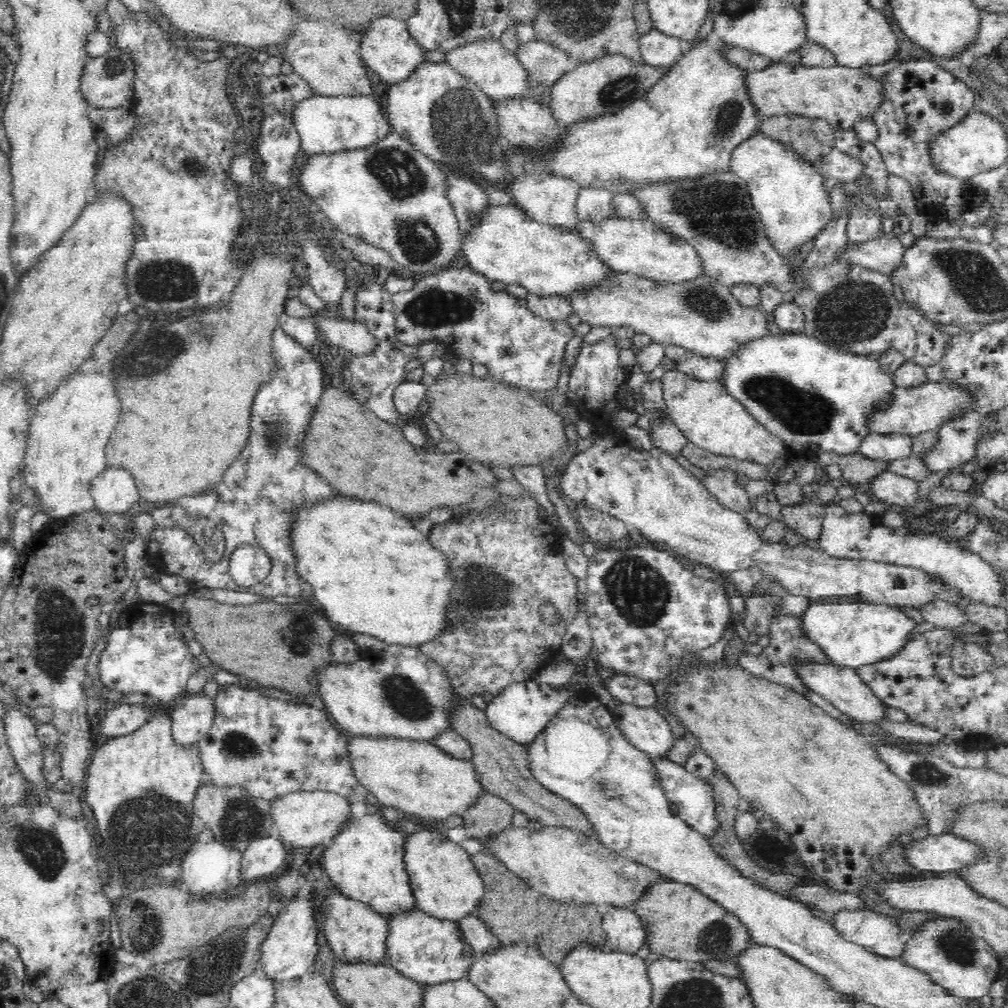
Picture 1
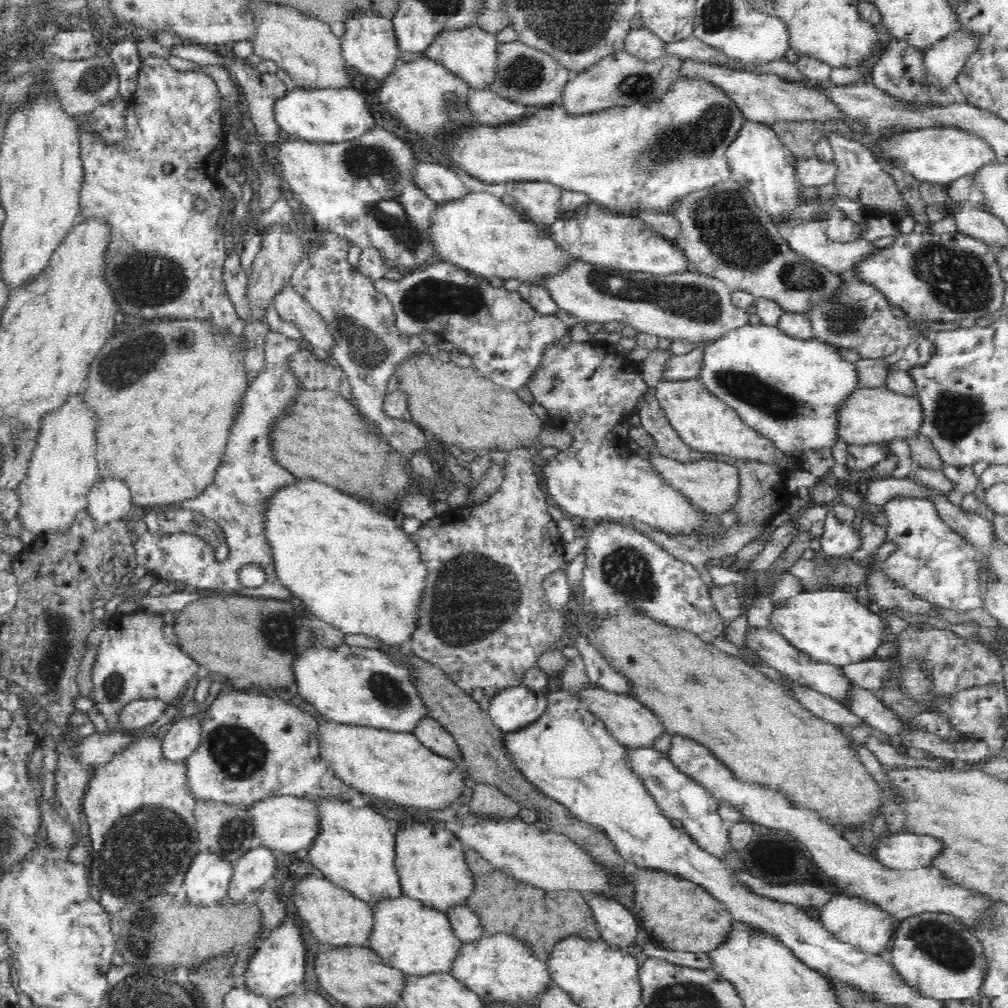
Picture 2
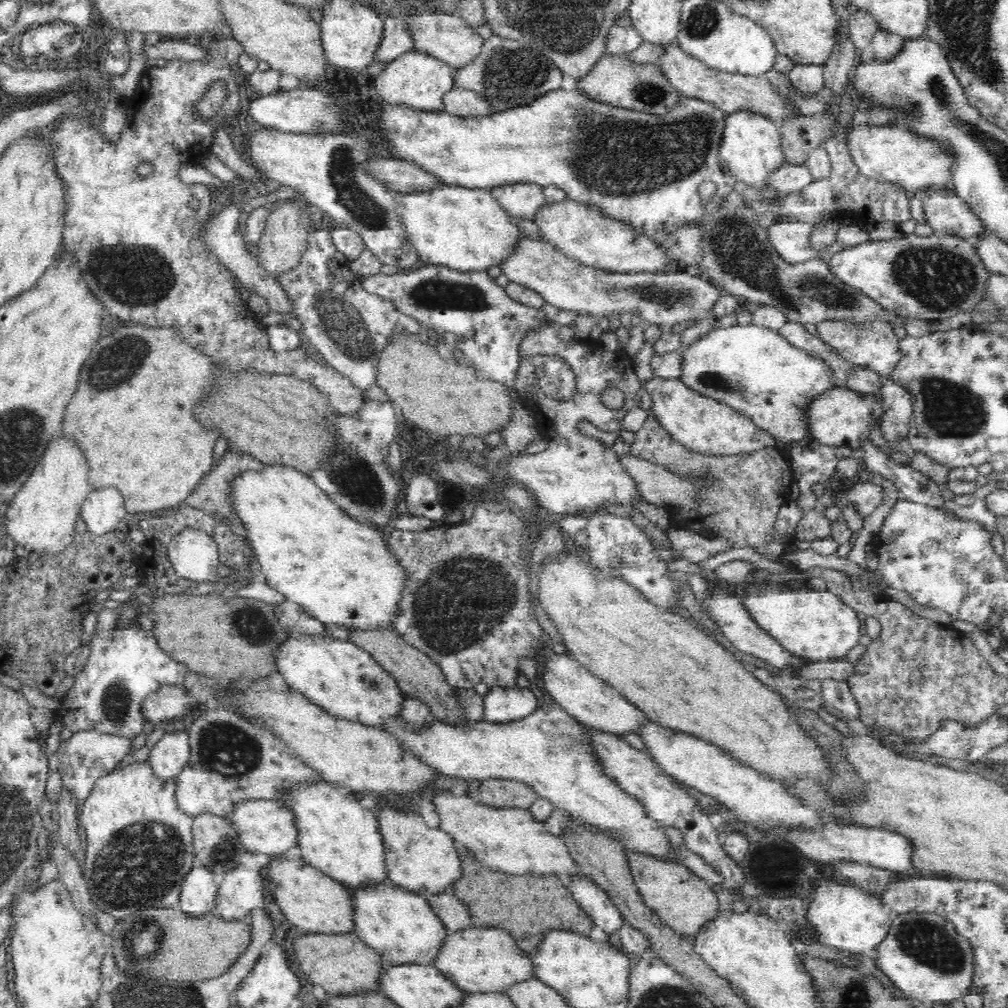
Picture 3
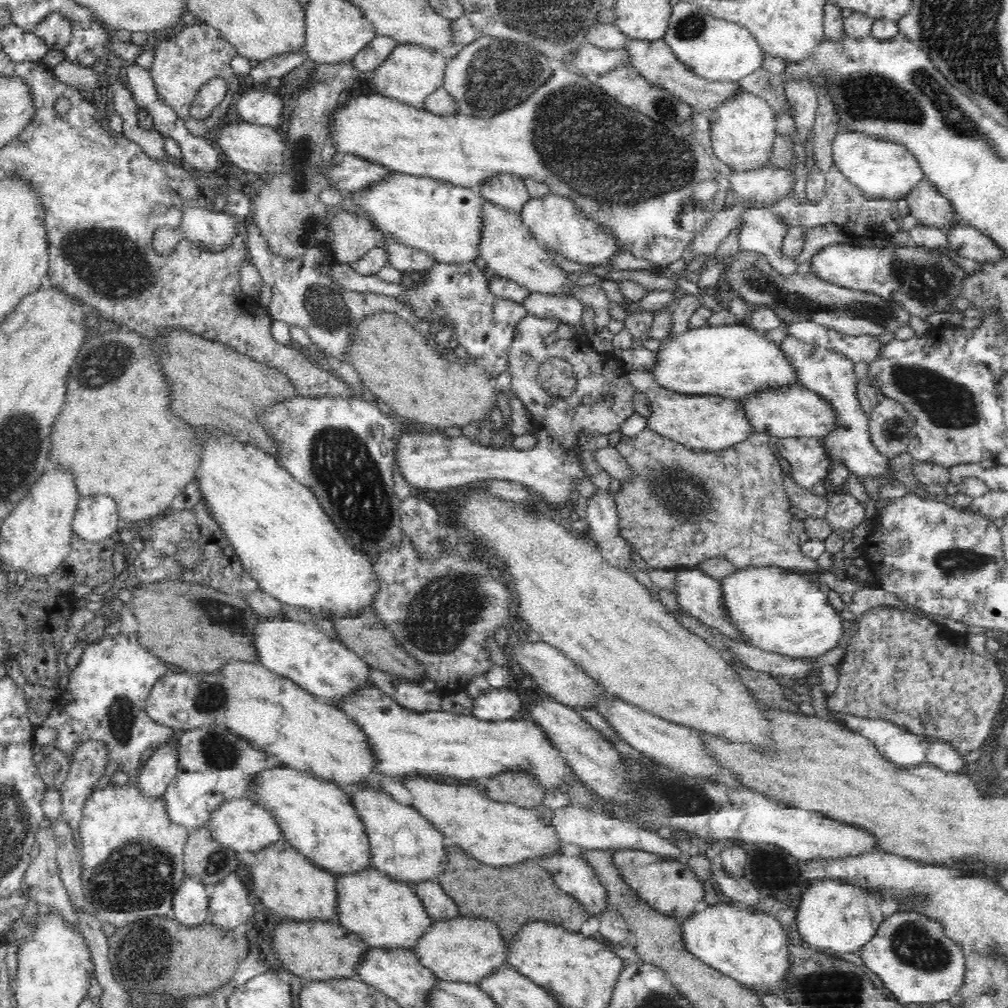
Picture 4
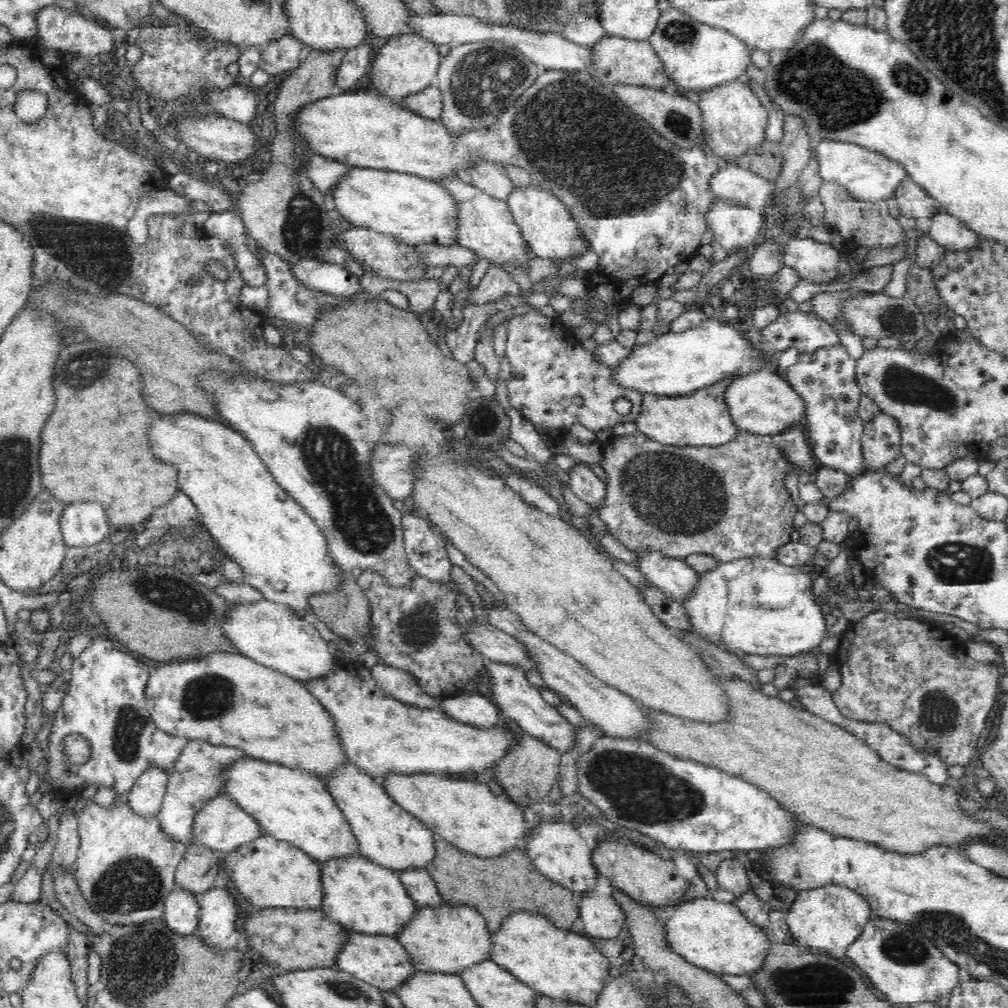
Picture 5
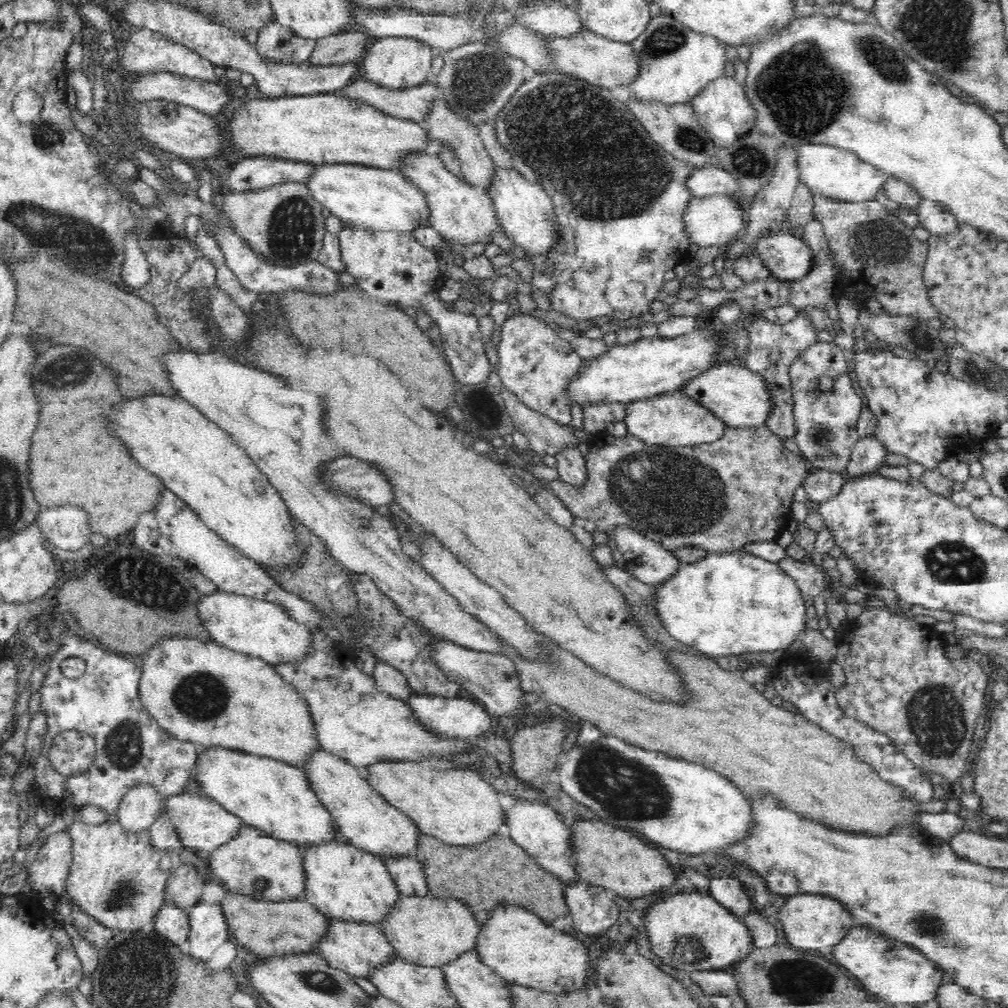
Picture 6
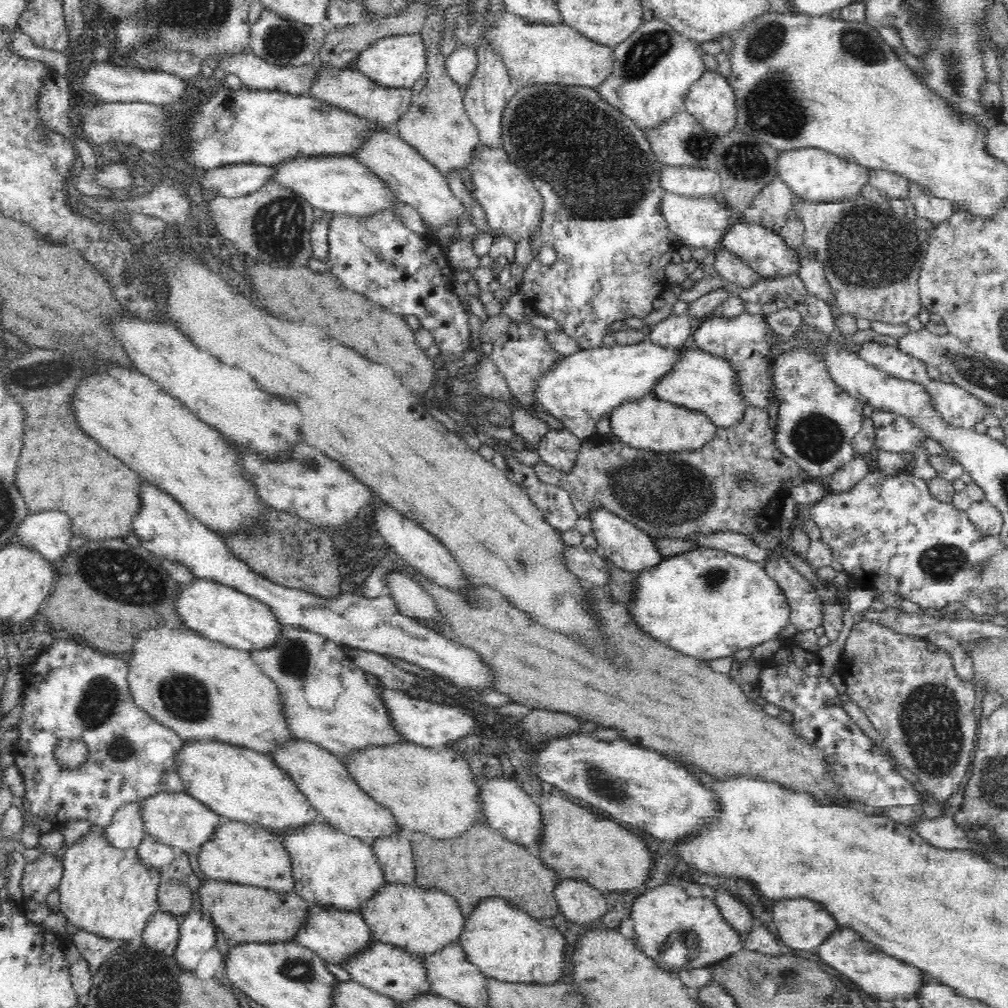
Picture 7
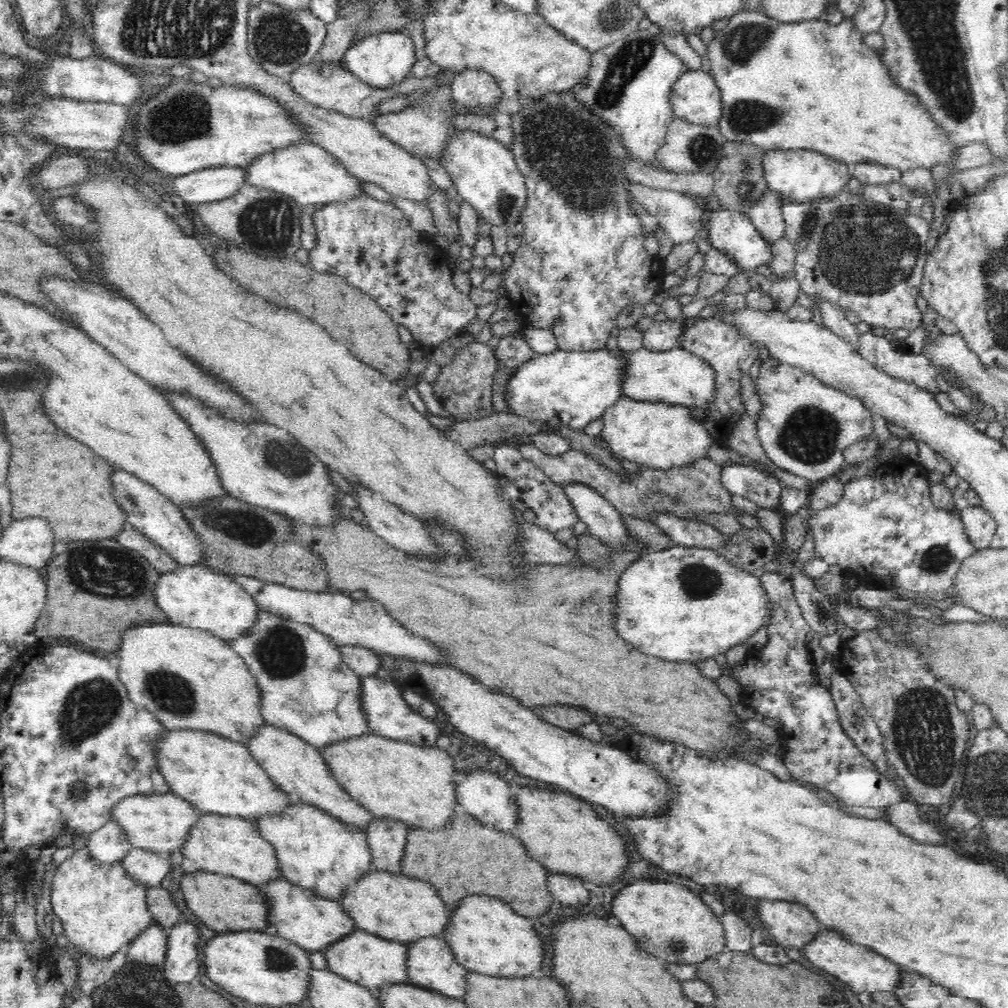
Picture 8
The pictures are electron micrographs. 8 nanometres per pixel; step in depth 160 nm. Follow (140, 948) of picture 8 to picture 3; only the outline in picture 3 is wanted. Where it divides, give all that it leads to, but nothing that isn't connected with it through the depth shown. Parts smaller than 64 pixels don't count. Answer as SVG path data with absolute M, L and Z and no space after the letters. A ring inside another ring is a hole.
M196 863L184 877L179 896L182 911L192 916L213 911L219 888L217 874L210 867Z

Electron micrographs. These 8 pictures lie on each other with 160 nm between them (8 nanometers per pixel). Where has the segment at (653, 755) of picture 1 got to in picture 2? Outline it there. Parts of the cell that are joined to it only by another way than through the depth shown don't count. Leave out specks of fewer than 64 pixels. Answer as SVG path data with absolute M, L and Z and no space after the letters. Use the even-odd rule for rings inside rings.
M594 684L590 688L586 688L586 690L582 690L576 696L584 701L584 706L592 709L606 723L609 732L620 743L625 744L631 750L636 750L636 748L650 748L654 746L656 740L660 739L666 733L660 717L656 716L652 712L652 709L644 706L642 702L634 697L616 694L612 691L608 692L607 690L598 688Z

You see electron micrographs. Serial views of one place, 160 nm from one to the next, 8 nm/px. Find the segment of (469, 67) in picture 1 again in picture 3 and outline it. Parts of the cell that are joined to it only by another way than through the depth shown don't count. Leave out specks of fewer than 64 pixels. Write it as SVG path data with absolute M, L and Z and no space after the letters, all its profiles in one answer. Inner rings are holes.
M425 9L422 13L415 13L413 20L410 21L410 31L415 38L415 51L424 52L441 60L454 71L470 66L482 55L484 49L484 38L474 30L474 27L466 23L464 18L456 14L448 15L438 10Z

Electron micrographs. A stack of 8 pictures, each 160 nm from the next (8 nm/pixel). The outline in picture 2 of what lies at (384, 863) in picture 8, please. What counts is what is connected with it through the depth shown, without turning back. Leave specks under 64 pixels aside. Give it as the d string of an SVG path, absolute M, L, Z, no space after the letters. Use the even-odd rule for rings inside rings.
M456 906L445 913L452 923L456 937L464 944L473 944L484 936L479 916L468 906Z

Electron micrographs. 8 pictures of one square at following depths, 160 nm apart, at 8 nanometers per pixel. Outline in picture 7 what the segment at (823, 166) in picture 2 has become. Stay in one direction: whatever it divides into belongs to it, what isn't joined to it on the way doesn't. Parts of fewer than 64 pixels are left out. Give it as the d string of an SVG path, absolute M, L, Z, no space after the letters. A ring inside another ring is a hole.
M665 165L660 177L667 191L687 197L714 197L722 190L722 179L715 169Z

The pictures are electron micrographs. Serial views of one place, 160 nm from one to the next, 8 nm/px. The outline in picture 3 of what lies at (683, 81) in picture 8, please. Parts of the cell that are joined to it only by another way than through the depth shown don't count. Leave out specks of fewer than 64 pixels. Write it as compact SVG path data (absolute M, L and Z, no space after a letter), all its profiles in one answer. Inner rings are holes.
M748 112L729 114L727 127L724 128L724 140L720 144L720 157L725 160L728 172L748 188L755 188L758 197L769 200L773 191L768 183L768 176L776 172L784 162L786 156L782 151L781 134L779 128L772 121Z

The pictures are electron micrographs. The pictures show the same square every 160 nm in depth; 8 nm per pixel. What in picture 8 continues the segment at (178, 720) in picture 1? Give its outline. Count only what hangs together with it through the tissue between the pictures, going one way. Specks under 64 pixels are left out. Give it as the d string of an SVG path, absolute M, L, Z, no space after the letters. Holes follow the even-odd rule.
M110 819L104 826L88 834L88 849L100 863L123 861L130 850L132 841L120 821Z

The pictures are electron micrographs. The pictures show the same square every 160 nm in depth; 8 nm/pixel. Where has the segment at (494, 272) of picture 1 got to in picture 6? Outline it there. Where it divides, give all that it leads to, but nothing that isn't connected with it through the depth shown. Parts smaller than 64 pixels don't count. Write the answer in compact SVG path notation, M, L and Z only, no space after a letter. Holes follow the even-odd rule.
M320 164L314 176L306 182L312 195L331 214L339 218L342 226L363 228L369 231L382 232L412 232L430 226L430 205L424 191L400 171L384 170L356 164Z

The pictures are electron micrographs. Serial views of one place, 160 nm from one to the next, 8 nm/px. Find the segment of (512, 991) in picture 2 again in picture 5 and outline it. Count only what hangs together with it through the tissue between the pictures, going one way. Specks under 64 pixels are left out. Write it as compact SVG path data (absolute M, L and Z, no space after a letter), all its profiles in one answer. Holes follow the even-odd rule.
M448 904L440 908L419 908L416 918L404 928L398 940L407 949L416 969L455 976L461 976L470 967L488 961L495 946L493 934L480 912L468 906Z

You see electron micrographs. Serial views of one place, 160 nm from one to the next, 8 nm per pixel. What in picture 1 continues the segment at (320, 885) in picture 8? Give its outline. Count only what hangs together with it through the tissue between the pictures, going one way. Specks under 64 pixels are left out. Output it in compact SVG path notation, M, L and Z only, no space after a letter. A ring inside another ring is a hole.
M418 908L404 914L388 916L388 923L391 936L388 937L386 964L401 975L423 986L436 986L468 979L476 962L476 955L463 938L458 923L438 920Z

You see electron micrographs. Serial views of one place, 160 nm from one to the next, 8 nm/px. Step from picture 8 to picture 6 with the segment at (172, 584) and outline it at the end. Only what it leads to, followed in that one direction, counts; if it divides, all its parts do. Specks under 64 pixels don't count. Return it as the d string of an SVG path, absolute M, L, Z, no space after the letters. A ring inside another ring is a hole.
M220 591L206 595L198 604L198 609L212 640L234 652L265 660L273 666L296 664L308 658L314 648L314 630L306 623L296 621L282 605Z

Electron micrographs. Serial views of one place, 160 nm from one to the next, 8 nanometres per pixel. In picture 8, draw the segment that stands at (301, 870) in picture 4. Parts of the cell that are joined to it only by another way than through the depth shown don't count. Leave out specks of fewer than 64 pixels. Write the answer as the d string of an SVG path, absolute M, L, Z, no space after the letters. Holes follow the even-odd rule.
M203 813L203 818L190 836L182 855L196 864L198 871L232 876L254 886L266 886L283 878L276 847L262 836L256 822L234 816Z

